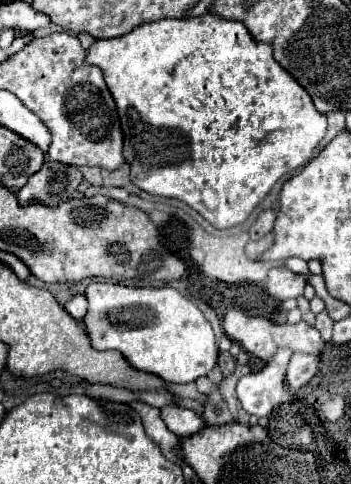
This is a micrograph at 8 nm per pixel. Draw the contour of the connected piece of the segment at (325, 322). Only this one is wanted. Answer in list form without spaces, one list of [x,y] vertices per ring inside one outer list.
[[[326,309],[316,315],[314,327],[322,333],[322,339],[324,339],[324,341],[330,341],[330,339],[332,339],[332,325],[334,325],[334,321],[332,321],[332,317],[328,315]]]

